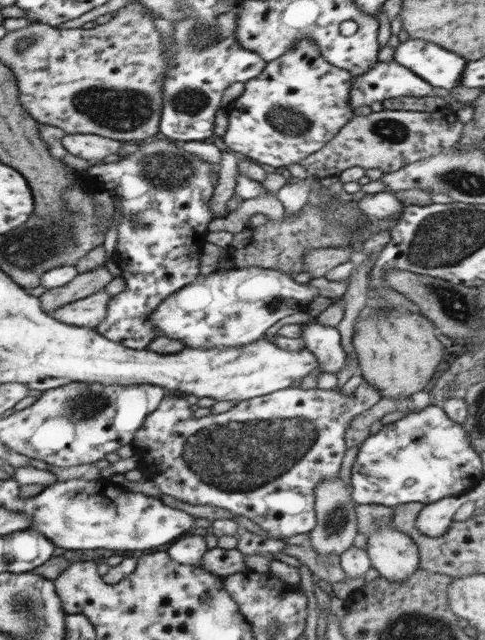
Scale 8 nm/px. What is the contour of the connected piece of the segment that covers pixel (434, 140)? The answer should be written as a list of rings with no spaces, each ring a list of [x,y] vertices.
[[[382,109],[379,112],[371,111],[367,115],[354,115],[330,142],[327,142],[318,152],[303,158],[299,164],[306,169],[308,176],[316,177],[320,181],[326,179],[328,176],[338,176],[344,170],[354,168],[355,166],[366,170],[378,168],[378,170],[382,170],[384,173],[390,173],[400,170],[407,164],[433,157],[440,151],[456,146],[462,133],[463,123],[455,118],[454,113],[449,113],[449,115],[448,113],[442,114],[439,110],[432,113],[386,109]]]

